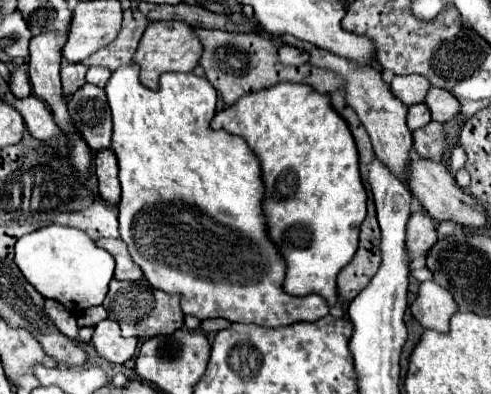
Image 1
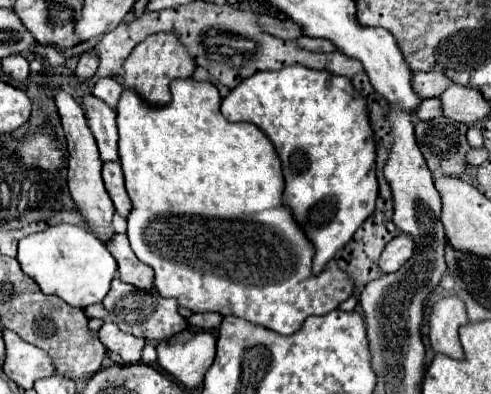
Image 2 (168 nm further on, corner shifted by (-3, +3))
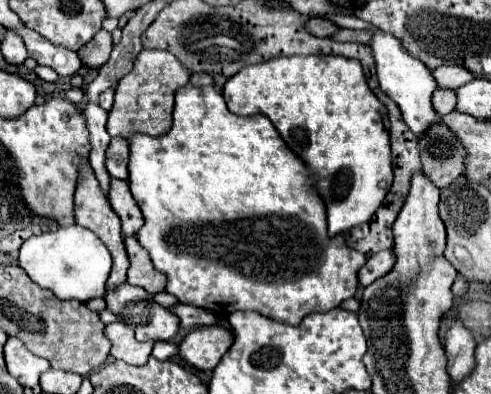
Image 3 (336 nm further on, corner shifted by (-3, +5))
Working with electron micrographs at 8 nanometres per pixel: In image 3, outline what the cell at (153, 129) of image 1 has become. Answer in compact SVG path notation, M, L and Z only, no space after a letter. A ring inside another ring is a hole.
M182 86L176 92L176 104L174 104L174 122L172 128L160 136L148 136L148 134L132 134L128 138L130 142L130 162L128 162L128 182L130 192L140 206L144 214L144 226L136 232L136 238L140 246L150 254L150 260L156 270L160 270L166 276L166 292L176 296L182 304L192 304L206 308L214 314L230 314L234 310L254 310L266 318L272 318L276 322L284 322L290 326L298 326L304 316L312 312L328 312L336 306L340 306L342 300L352 298L358 288L358 270L364 266L366 258L356 252L348 250L342 236L330 238L326 234L326 218L324 218L324 204L320 202L320 196L312 188L308 180L308 170L304 162L288 150L284 140L280 138L278 130L272 126L272 122L260 114L256 116L234 116L228 112L226 102L220 92L216 92L214 86L194 88L194 86Z

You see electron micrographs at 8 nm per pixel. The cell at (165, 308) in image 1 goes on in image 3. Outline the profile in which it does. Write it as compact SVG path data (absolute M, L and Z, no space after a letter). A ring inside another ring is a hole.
M120 284L118 288L110 288L106 290L106 306L112 314L118 316L120 322L126 322L134 328L136 332L136 340L172 340L176 334L178 334L178 328L180 328L180 318L170 312L168 308L160 306L152 294L148 294L144 288L138 288L138 286L132 286L132 284L126 284L124 286Z

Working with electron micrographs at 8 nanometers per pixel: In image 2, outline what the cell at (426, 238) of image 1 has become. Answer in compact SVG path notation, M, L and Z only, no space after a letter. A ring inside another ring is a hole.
M406 234L396 236L392 242L386 244L380 256L380 272L384 274L396 272L408 260L408 256L412 256L412 252L414 252L412 236L406 236Z

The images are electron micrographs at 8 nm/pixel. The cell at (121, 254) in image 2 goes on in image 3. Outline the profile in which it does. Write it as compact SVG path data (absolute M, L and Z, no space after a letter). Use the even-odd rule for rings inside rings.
M124 236L124 244L128 250L128 258L130 258L128 282L132 286L140 286L140 288L148 290L150 294L162 292L166 278L164 278L164 274L154 270L152 260L148 258L148 254L144 254L144 250L140 250L140 244L136 242L136 238Z

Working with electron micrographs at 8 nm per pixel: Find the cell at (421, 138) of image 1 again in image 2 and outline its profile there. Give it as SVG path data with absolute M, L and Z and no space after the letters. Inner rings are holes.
M446 116L416 124L416 144L424 154L428 168L434 176L462 176L466 172L468 168L466 152L470 150L470 144L466 140L466 130L468 130L466 124L448 120Z

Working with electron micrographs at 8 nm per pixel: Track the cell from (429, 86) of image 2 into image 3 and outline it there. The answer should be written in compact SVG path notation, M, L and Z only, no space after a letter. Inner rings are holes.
M440 66L440 68L432 70L432 78L436 80L438 88L456 90L462 84L470 82L474 78L474 74L468 74L468 70L464 70L460 66Z

